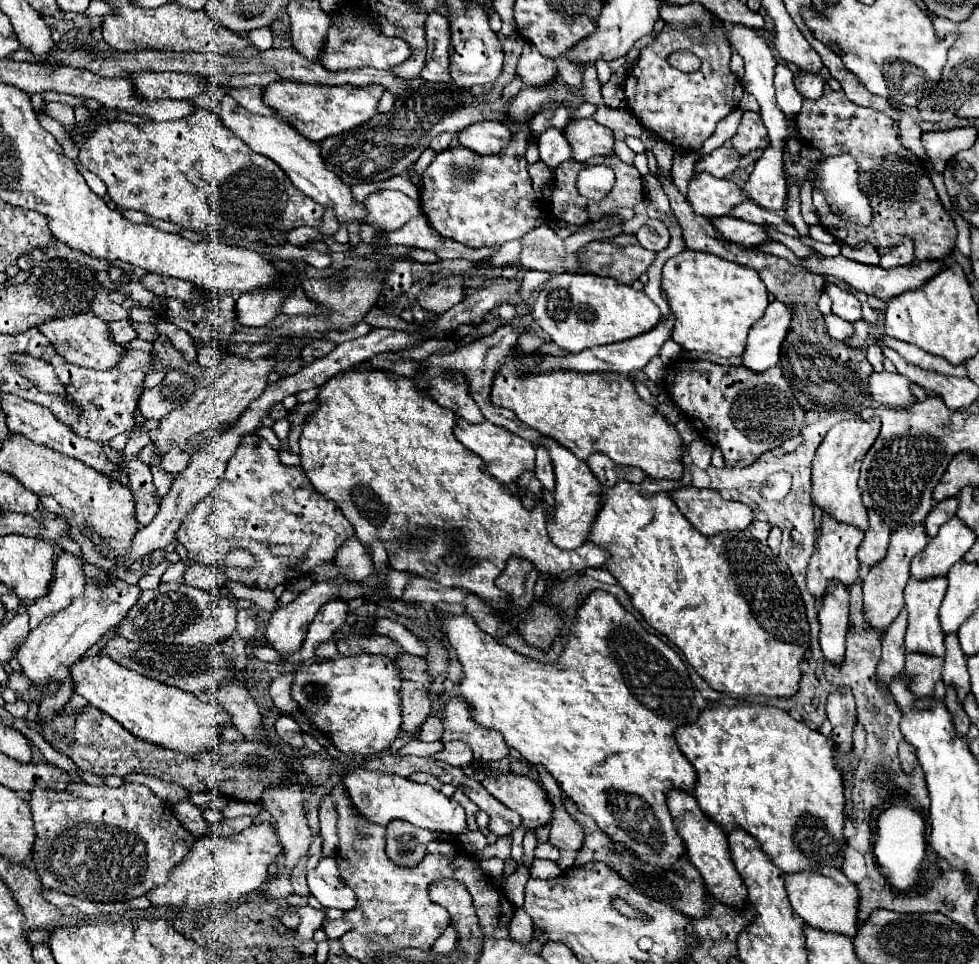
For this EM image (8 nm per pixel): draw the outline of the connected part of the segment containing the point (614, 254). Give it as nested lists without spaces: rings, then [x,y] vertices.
[[[618,235],[608,241],[592,241],[584,253],[586,267],[582,271],[614,277],[630,285],[654,263],[656,253],[642,249],[636,235]]]

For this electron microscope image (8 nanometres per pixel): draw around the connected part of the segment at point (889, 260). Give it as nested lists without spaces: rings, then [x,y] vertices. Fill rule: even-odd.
[[[906,239],[898,247],[886,251],[880,259],[880,265],[892,267],[892,265],[906,265],[912,261],[914,261],[914,245],[912,245],[912,239]]]

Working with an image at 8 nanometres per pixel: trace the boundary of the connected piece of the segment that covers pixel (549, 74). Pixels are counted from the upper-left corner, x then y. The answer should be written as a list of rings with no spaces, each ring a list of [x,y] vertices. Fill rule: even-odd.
[[[526,41],[516,73],[522,77],[524,85],[536,87],[536,83],[546,83],[546,79],[554,79],[556,67],[554,67],[552,59],[546,59],[544,55],[540,55],[538,49],[530,41]]]

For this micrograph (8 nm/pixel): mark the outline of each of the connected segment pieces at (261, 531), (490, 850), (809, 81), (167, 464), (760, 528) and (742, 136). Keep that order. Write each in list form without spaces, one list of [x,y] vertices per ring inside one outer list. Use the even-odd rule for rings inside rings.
[[[248,435],[240,445],[236,455],[228,461],[226,475],[214,487],[200,503],[192,507],[192,511],[186,515],[184,523],[178,529],[178,541],[188,549],[188,555],[192,561],[198,561],[206,567],[218,567],[226,573],[230,581],[240,581],[248,587],[256,589],[268,589],[272,591],[276,585],[294,581],[302,573],[314,571],[314,567],[334,559],[336,549],[342,547],[342,543],[352,537],[354,527],[352,523],[342,515],[338,505],[326,497],[322,497],[310,481],[306,479],[302,467],[284,465],[280,461],[280,453],[272,449],[266,439],[260,435]],[[242,547],[254,553],[258,561],[258,569],[252,571],[226,571],[224,557],[230,549]]]
[[[510,835],[500,837],[494,845],[488,845],[482,855],[478,855],[478,861],[484,861],[488,857],[500,857],[506,861],[510,857],[510,847],[512,847],[512,837]]]
[[[802,71],[796,77],[796,87],[802,97],[818,99],[818,95],[822,95],[822,89],[824,89],[824,79],[820,75],[808,75]]]
[[[172,445],[160,466],[171,473],[180,473],[187,467],[190,457],[190,454],[181,451],[178,446]]]
[[[752,521],[752,525],[748,527],[748,531],[750,531],[750,535],[754,537],[754,539],[758,539],[758,541],[766,541],[768,539],[768,533],[770,533],[770,525],[768,523],[764,523],[764,521]]]
[[[746,111],[736,135],[732,137],[732,145],[740,155],[748,155],[756,149],[764,149],[768,145],[768,133],[758,113]]]

